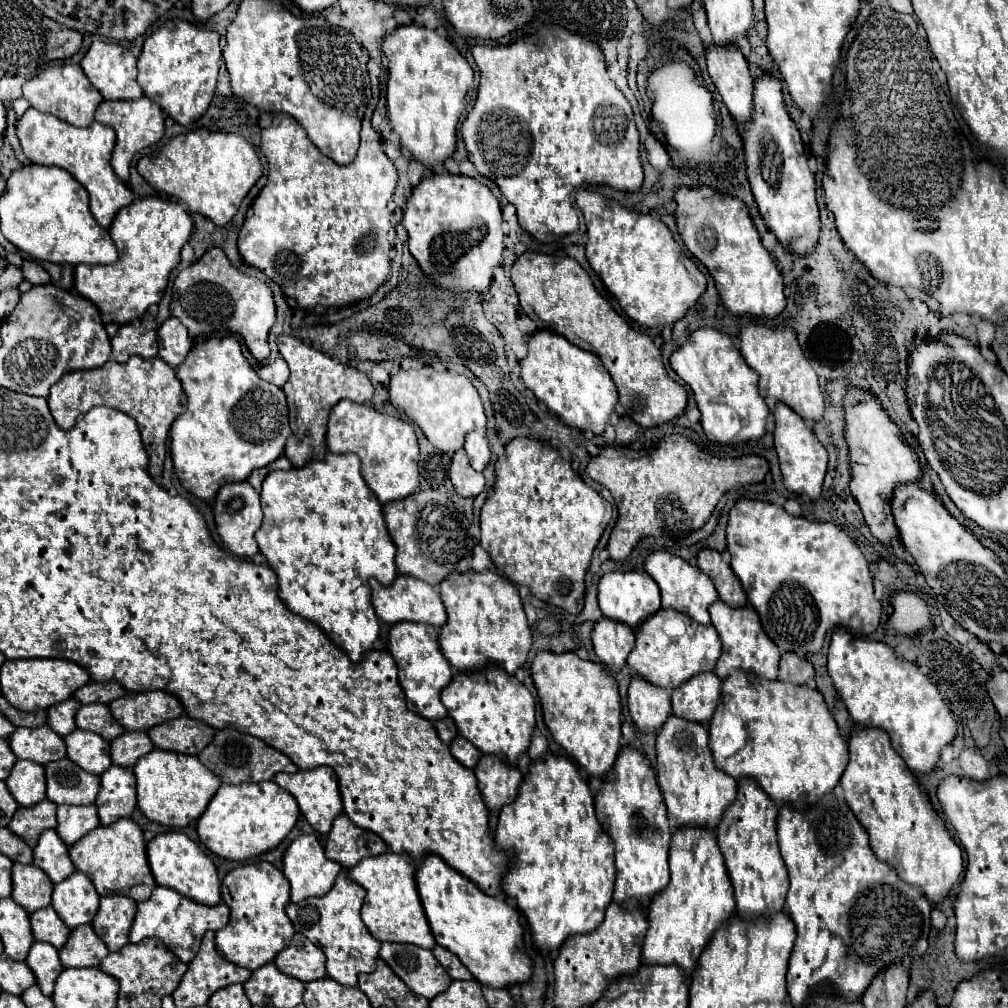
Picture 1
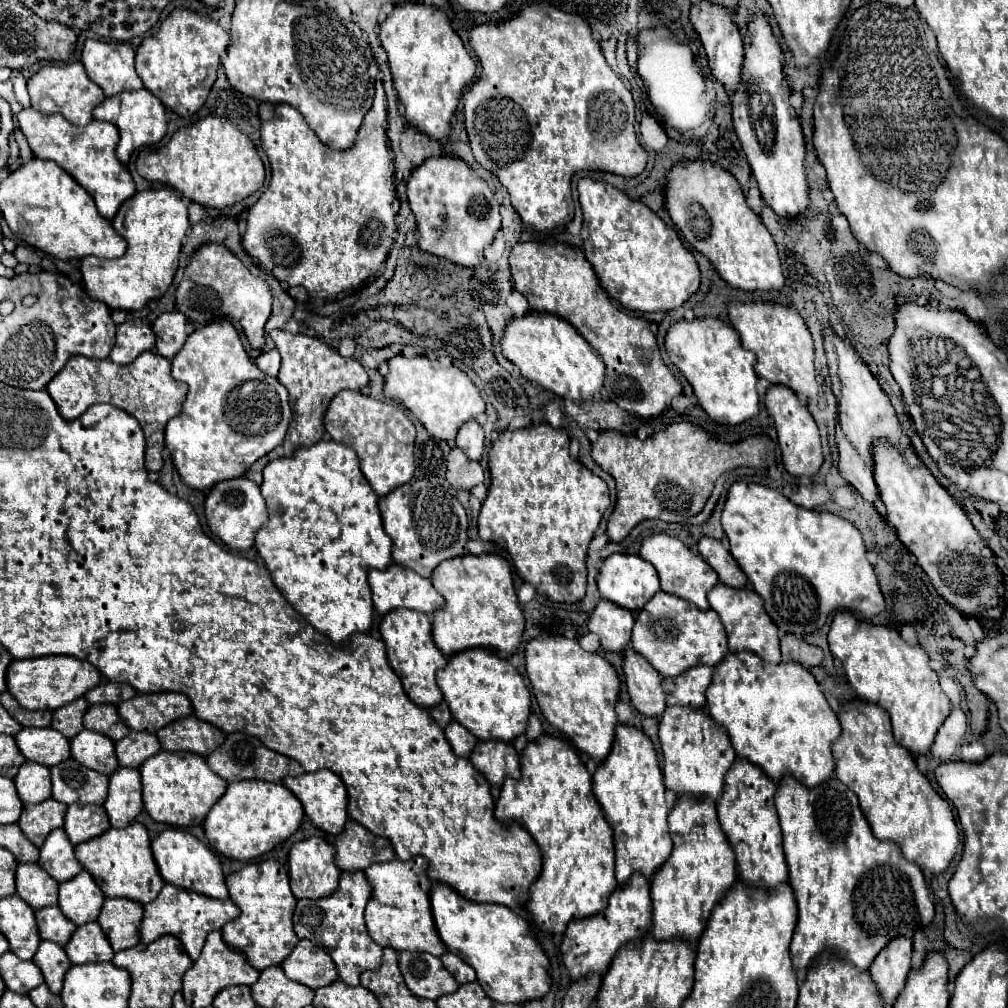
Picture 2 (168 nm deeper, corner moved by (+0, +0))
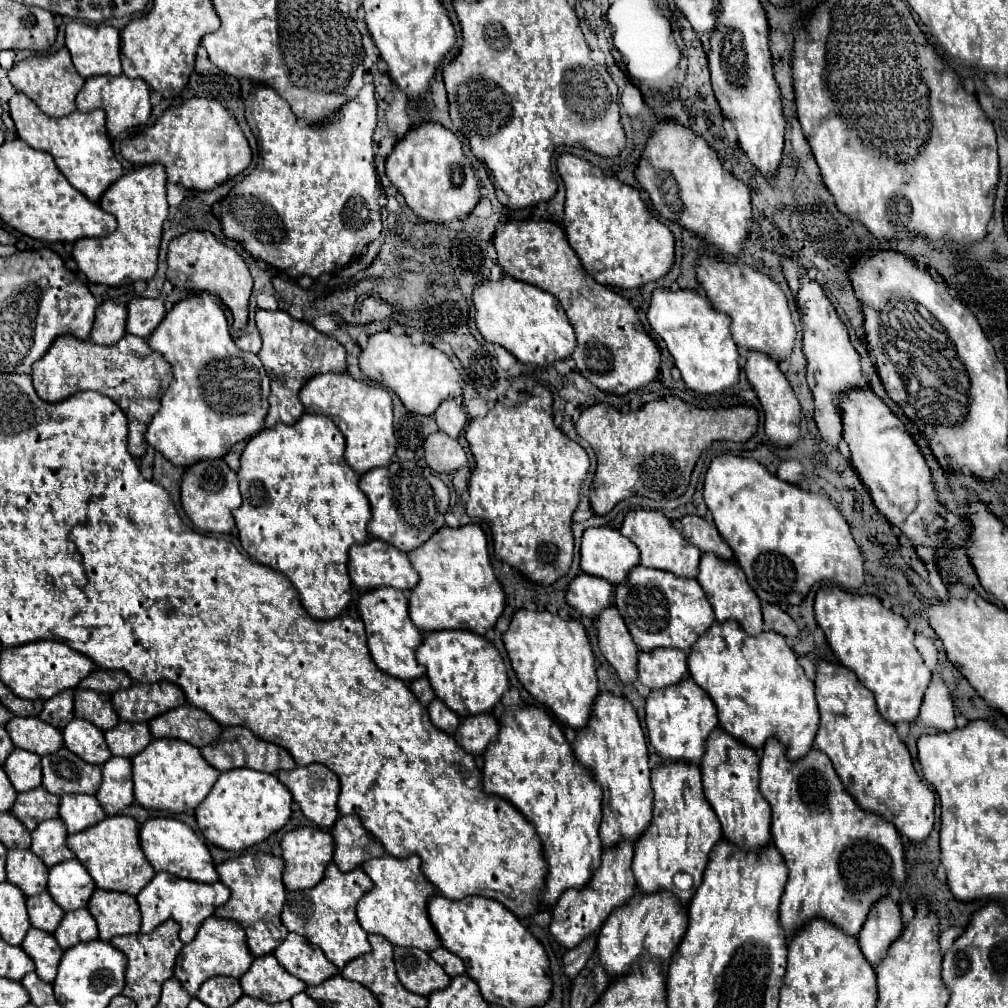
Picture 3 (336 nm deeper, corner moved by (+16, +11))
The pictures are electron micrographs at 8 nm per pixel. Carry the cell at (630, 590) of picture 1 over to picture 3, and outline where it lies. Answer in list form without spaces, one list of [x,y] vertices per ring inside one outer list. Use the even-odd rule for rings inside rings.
[[[588,528],[582,536],[582,572],[618,586],[640,564],[638,548],[612,528]]]

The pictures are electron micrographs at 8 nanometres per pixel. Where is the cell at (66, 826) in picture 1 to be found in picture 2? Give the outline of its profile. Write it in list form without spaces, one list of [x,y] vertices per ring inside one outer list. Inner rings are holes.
[[[70,805],[66,811],[64,831],[74,845],[102,835],[110,829],[102,805]]]

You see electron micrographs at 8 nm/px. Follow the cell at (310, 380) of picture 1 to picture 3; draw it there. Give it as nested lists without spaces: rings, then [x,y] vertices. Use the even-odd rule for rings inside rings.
[[[258,310],[256,326],[262,336],[262,352],[258,354],[258,358],[262,360],[272,380],[270,412],[266,416],[266,428],[274,428],[276,424],[292,426],[304,414],[298,394],[306,384],[306,380],[322,372],[334,372],[334,374],[346,372],[346,350],[336,338],[320,334],[312,324],[306,324],[304,320],[294,320],[282,310],[276,312]]]

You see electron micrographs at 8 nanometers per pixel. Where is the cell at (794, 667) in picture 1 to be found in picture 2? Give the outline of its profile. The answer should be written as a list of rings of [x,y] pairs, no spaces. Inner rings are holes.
[[[784,635],[780,639],[780,647],[782,647],[782,661],[796,661],[808,669],[820,665],[822,661],[822,649],[806,643],[804,639],[798,639],[796,635]]]

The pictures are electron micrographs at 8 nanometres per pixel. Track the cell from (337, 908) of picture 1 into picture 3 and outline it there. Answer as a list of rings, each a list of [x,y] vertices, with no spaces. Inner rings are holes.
[[[334,862],[328,864],[324,878],[312,890],[292,890],[286,892],[286,902],[282,910],[282,922],[290,932],[306,936],[312,944],[322,948],[326,958],[342,970],[356,956],[368,954],[368,934],[360,928],[356,920],[356,902],[364,892],[372,888],[372,880],[362,872],[362,868],[354,868],[350,872],[340,872]]]

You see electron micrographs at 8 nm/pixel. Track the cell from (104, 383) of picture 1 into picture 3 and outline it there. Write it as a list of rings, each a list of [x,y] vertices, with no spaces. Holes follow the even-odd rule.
[[[124,334],[114,346],[98,346],[90,340],[78,340],[72,336],[60,336],[48,348],[48,352],[34,362],[32,382],[38,396],[46,402],[62,402],[76,392],[96,390],[110,396],[128,418],[128,452],[134,458],[142,458],[146,452],[144,432],[154,412],[160,408],[160,398],[172,380],[170,366],[158,352],[148,348],[144,338]]]

